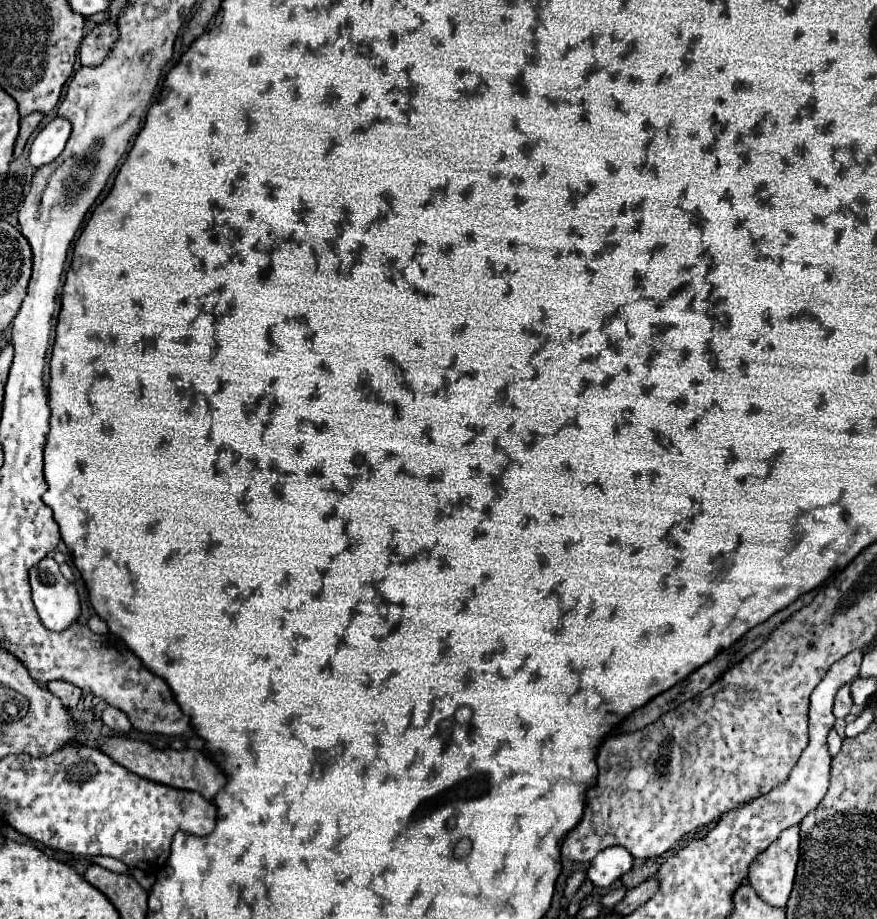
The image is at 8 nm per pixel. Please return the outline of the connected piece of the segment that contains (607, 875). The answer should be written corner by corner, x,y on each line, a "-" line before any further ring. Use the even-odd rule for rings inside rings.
614,845
600,851
594,857
586,875
596,887
610,887
630,869
632,869
632,855
626,851
626,847

